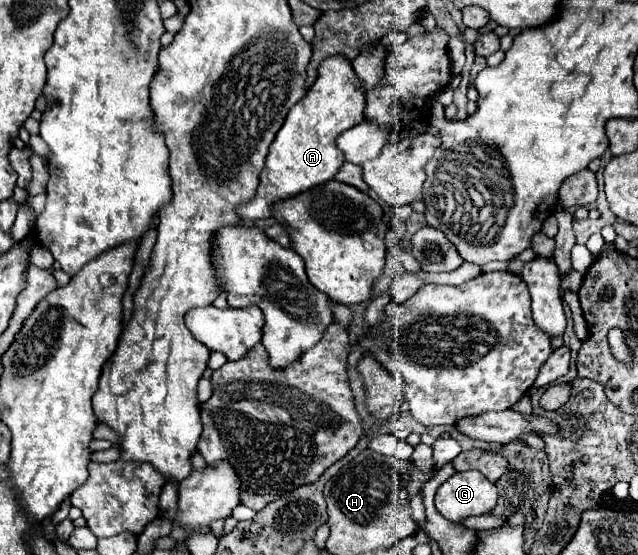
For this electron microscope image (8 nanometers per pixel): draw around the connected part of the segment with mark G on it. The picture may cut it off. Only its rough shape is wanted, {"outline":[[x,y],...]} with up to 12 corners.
{"outline":[[455,472],[435,494],[437,512],[461,522],[495,508],[481,472]]}

